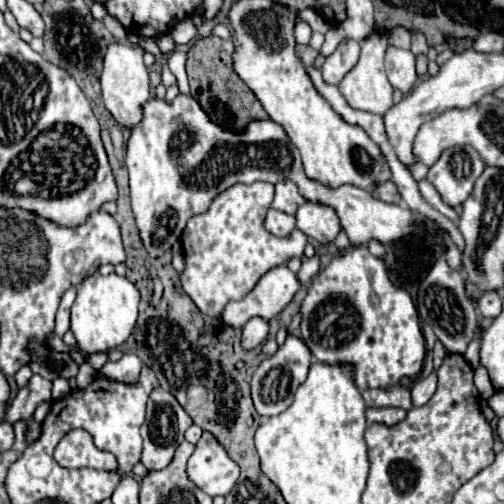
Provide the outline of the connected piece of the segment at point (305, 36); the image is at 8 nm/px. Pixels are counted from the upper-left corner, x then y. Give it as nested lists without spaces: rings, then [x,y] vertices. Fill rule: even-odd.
[[[295,18],[295,40],[297,40],[297,44],[309,44],[309,38],[311,38],[309,24]]]

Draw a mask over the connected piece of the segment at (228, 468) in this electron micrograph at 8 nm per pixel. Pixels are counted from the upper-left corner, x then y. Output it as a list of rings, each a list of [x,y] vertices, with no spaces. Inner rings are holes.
[[[203,432],[187,462],[189,480],[209,496],[227,496],[239,478],[239,466],[211,432]]]

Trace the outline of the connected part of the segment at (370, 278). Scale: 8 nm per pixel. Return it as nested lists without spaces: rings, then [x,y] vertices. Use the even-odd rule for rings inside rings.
[[[367,246],[349,248],[331,260],[313,280],[301,314],[301,338],[311,354],[325,364],[349,364],[359,390],[389,388],[403,376],[417,376],[421,372],[425,338],[415,304],[407,292],[391,284],[383,260],[375,258]],[[335,304],[339,304],[337,310],[347,304],[353,314],[327,314],[327,306],[333,310]]]

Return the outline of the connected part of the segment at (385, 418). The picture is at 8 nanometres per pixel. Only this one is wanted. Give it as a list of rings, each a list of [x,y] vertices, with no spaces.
[[[369,408],[367,422],[383,422],[383,424],[397,424],[403,420],[407,412],[403,408]]]

